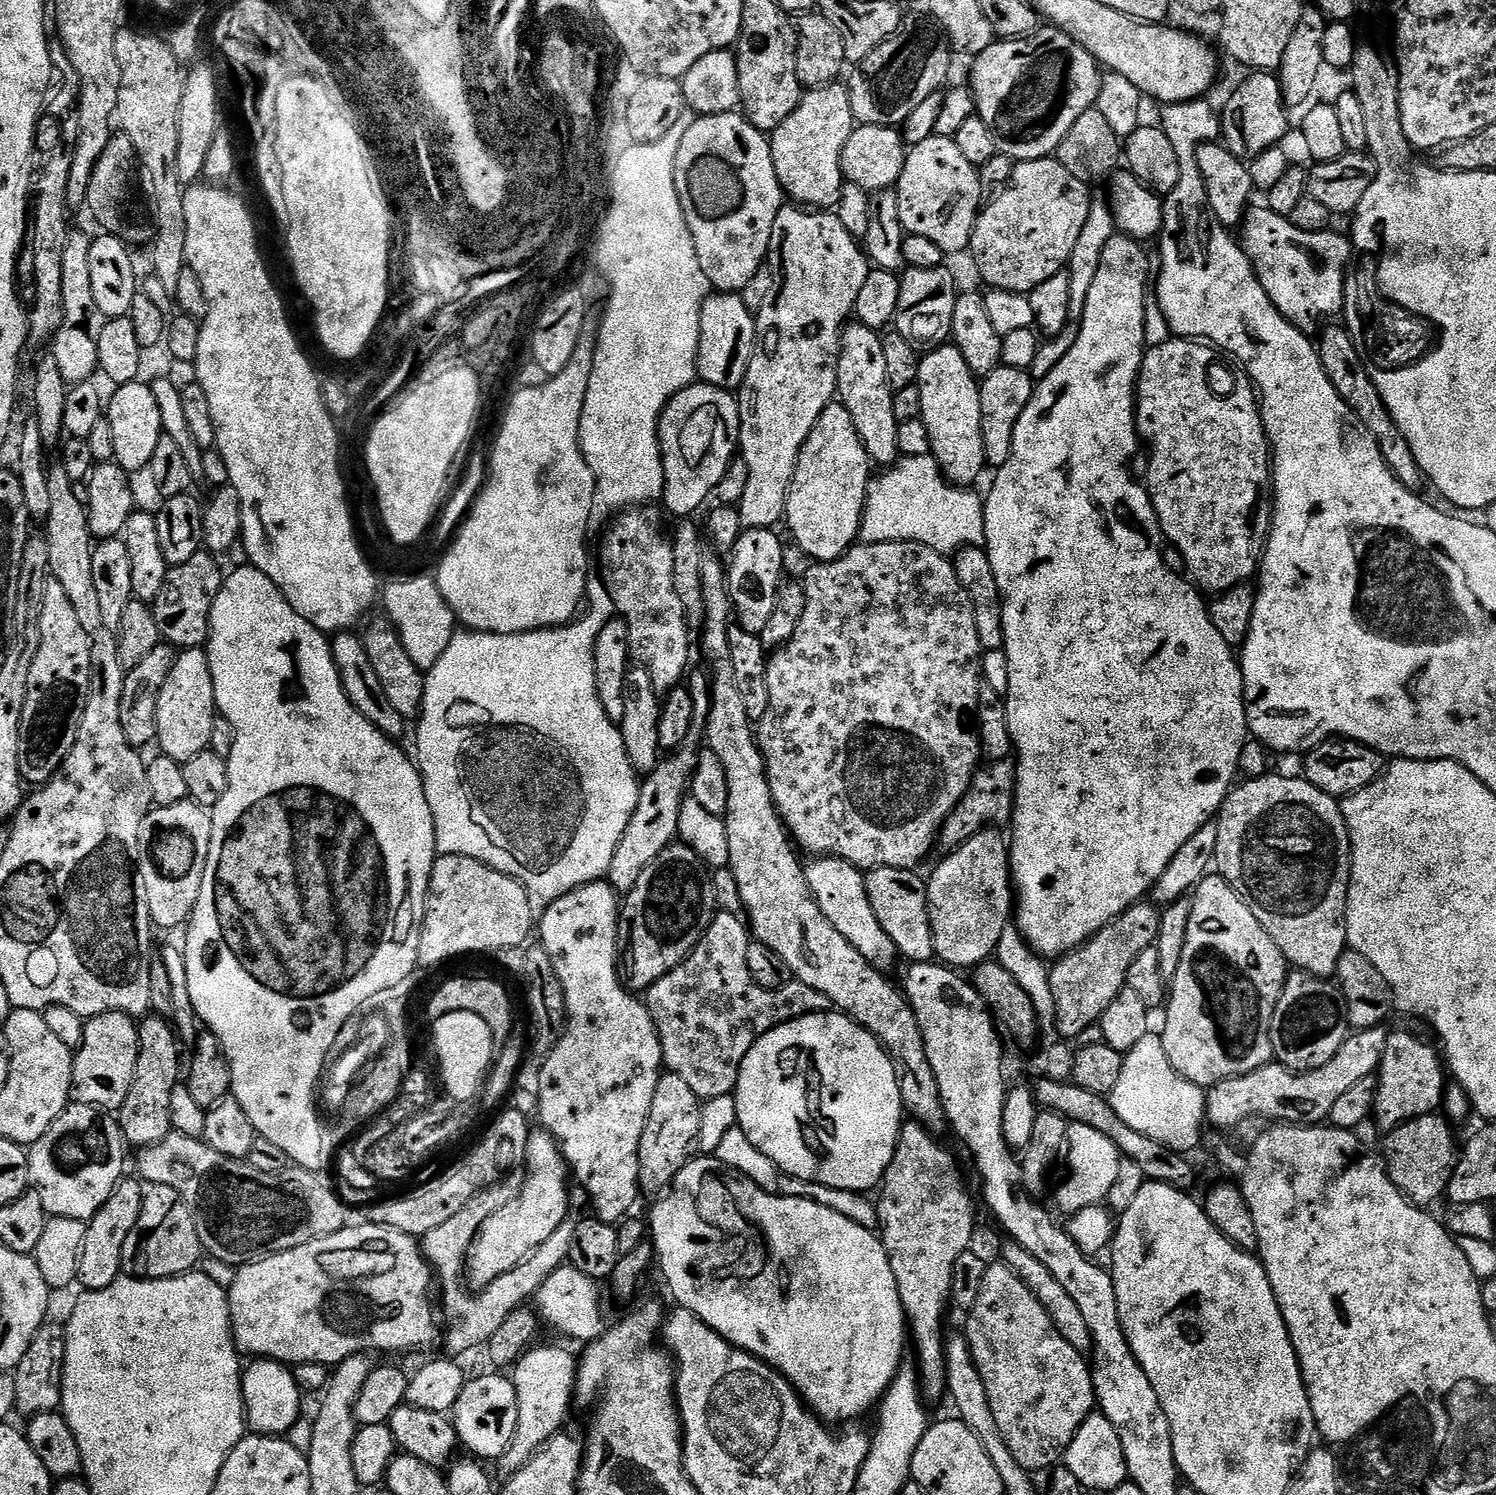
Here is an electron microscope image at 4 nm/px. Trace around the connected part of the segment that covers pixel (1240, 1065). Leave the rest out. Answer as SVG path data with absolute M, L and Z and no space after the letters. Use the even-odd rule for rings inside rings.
M1209 874L1205 876L1204 879L1196 885L1194 891L1191 893L1190 899L1192 902L1192 909L1190 910L1190 926L1186 928L1186 950L1182 950L1182 962L1178 962L1178 974L1171 977L1170 980L1170 995L1166 1000L1168 1017L1164 1020L1162 1039L1164 1041L1164 1049L1166 1050L1166 1058L1170 1058L1170 1062L1174 1066L1176 1073L1207 1090L1218 1082L1229 1080L1235 1076L1245 1076L1254 1070L1264 1068L1268 1064L1273 1063L1272 1019L1274 1018L1274 1010L1282 998L1284 984L1288 981L1290 965L1288 961L1285 960L1283 954L1278 950L1278 946L1274 946L1270 934L1266 934L1266 930L1262 930L1258 918L1254 918L1254 914L1250 914L1250 906L1246 906L1246 902L1243 898L1225 882L1223 876L1219 874Z

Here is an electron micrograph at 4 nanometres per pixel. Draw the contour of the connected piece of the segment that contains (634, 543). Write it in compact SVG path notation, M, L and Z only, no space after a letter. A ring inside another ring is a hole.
M644 506L629 508L619 513L607 525L608 533L600 544L600 568L604 571L602 579L617 613L628 623L631 659L650 674L657 692L667 694L685 679L689 671L688 659L692 656L692 648L694 652L694 644L693 641L692 644L688 641L690 625L684 616L682 598L674 594L672 540L664 537L663 530L656 525L655 518L648 511L649 509Z

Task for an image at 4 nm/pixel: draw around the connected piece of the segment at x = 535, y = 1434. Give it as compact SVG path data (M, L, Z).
M536 1346L525 1352L511 1369L510 1379L518 1394L518 1426L510 1446L498 1461L498 1467L504 1474L514 1473L526 1466L534 1453L565 1427L568 1407L574 1404L577 1363L577 1357L571 1356L564 1348Z

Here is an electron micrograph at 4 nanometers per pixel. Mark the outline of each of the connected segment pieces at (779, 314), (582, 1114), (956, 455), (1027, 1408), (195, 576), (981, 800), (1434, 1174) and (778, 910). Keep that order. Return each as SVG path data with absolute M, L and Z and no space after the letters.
M784 206L781 207L778 218L774 218L774 230L770 238L770 246L767 263L771 264L773 269L780 270L784 268L784 280L779 281L778 287L773 291L770 298L762 306L760 312L755 313L756 317L756 349L750 358L750 366L746 370L744 383L738 389L738 403L740 406L740 439L738 441L738 452L749 467L749 478L746 483L746 492L742 495L739 502L740 521L745 529L750 528L771 528L777 527L776 523L785 519L784 507L788 501L788 491L794 478L796 469L796 459L810 434L814 430L814 422L826 410L828 404L833 403L836 396L836 379L838 378L838 358L840 357L840 333L844 330L844 325L849 323L853 315L856 303L858 302L858 293L862 291L862 282L866 282L870 271L870 261L861 245L849 234L846 226L836 217L832 210L809 210L804 206Z
M583 884L543 909L541 916L544 917L538 920L538 944L546 950L546 954L550 954L550 962L554 962L554 974L558 974L558 982L564 991L566 1013L560 1039L542 1066L538 1120L544 1123L541 1124L543 1131L549 1132L558 1141L575 1183L577 1180L584 1187L596 1211L593 1212L595 1219L614 1225L619 1225L631 1213L628 1211L642 1196L638 1178L638 1146L642 1142L642 1130L646 1130L650 1102L654 1102L654 1090L660 1081L664 1062L660 1036L648 1013L647 1003L629 992L620 981L618 941L621 907L618 893L611 884Z
M955 346L934 348L923 353L916 383L922 390L922 414L926 430L930 430L932 457L944 479L957 486L972 486L983 472L982 402L978 377L966 366L966 358Z
M1003 1262L989 1263L978 1302L967 1313L966 1320L968 1345L986 1385L986 1398L990 1398L990 1410L994 1410L1002 1442L1014 1454L1018 1466L1033 1474L1047 1473L1063 1461L1070 1442L1074 1442L1074 1434L1078 1434L1082 1422L1097 1407L1089 1361L1058 1334L1054 1322L1050 1322L1050 1314L1042 1310L1042 1302L1030 1294L1022 1278Z
M201 550L194 554L194 558L182 562L182 566L169 567L166 582L162 582L162 591L150 604L163 643L171 644L177 650L207 645L214 598L218 598L218 590L224 585L225 577L225 573L220 572L220 564L216 560L219 559L213 553Z
M1009 758L1006 760L997 760L995 762L985 763L983 766L976 769L972 775L972 781L968 787L966 795L960 799L958 806L954 806L954 810L946 818L946 822L940 828L938 837L938 848L941 848L941 853L947 854L956 852L966 842L970 842L970 838L974 838L974 834L978 834L983 828L993 826L1004 826L1012 819L1012 811L1016 805L1016 762L1015 759Z
M1440 1114L1416 1116L1385 1135L1388 1137L1384 1140L1384 1152L1382 1151L1384 1167L1388 1169L1388 1176L1396 1189L1407 1198L1409 1204L1427 1209L1432 1206L1428 1204L1435 1200L1445 1199L1458 1159L1458 1144L1456 1148L1456 1136L1452 1133L1451 1126L1453 1127Z
M705 554L702 558L702 602L704 603L704 622L702 631L704 633L700 636L700 644L698 640L698 648L704 651L704 656L708 659L707 667L710 669L710 683L712 686L712 706L708 711L708 722L706 725L706 733L708 732L708 744L706 744L707 751L718 754L718 762L722 762L722 766L726 766L726 782L730 782L730 806L724 815L724 825L726 826L726 838L730 838L730 862L729 867L732 869L734 878L738 878L738 892L742 894L742 902L744 903L743 911L748 912L746 915L746 923L750 929L751 935L754 937L755 943L765 944L770 946L770 950L776 951L787 964L790 965L793 977L795 979L806 982L806 986L814 986L814 990L822 990L822 994L826 994L826 998L830 998L830 1002L839 1011L843 1012L845 1016L856 1021L857 1024L866 1028L871 1036L876 1037L881 1044L884 1045L887 1053L892 1058L892 1063L896 1065L896 1077L898 1078L898 1086L900 1087L900 1097L904 1103L905 1109L910 1113L913 1121L919 1122L925 1128L931 1130L933 1133L940 1134L943 1128L946 1128L946 1117L944 1114L944 1102L940 1097L938 1090L938 1082L934 1078L934 1070L930 1070L930 1062L926 1058L926 1042L922 1042L922 1030L918 1026L918 1018L914 1014L914 1010L908 1005L908 997L904 995L899 987L896 988L887 980L885 973L879 968L875 968L870 962L866 962L866 958L862 958L862 954L854 946L850 946L850 942L846 942L846 938L842 938L842 934L838 934L838 930L834 930L834 926L830 926L830 922L826 918L826 914L822 914L822 910L818 906L818 902L814 898L814 894L810 890L810 886L806 882L806 874L804 873L804 864L802 860L796 857L797 849L794 847L793 841L790 839L788 829L784 827L784 821L781 820L780 815L776 813L774 806L774 798L770 790L770 782L768 781L768 766L764 759L764 755L760 752L760 746L756 743L756 733L754 731L754 721L752 717L746 714L746 706L742 703L742 693L738 690L738 682L734 680L734 662L731 658L730 650L730 630L734 627L734 609L732 607L732 599L728 593L728 570L725 561L720 561L721 557L716 554Z

